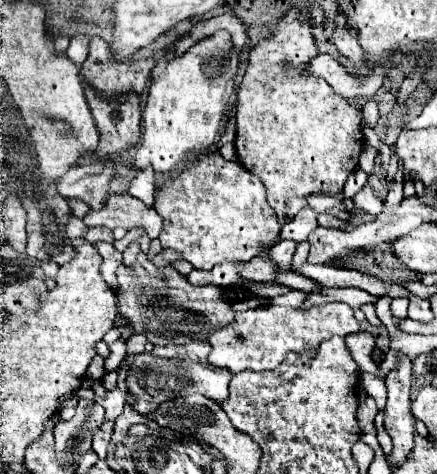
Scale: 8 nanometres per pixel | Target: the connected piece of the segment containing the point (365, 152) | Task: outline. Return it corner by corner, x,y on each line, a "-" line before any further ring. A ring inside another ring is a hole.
365,146
359,156
359,168
367,174
373,174
377,150
371,146

